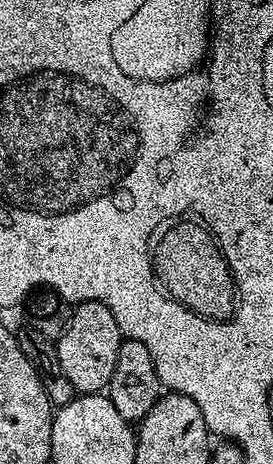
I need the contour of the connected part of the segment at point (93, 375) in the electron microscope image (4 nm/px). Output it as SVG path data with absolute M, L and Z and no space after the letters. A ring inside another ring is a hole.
M81 301L73 308L73 315L70 316L70 323L65 333L56 341L56 354L62 375L70 379L77 394L104 393L107 390L110 379L114 375L114 363L118 363L118 347L121 340L122 334L110 307L97 301Z

